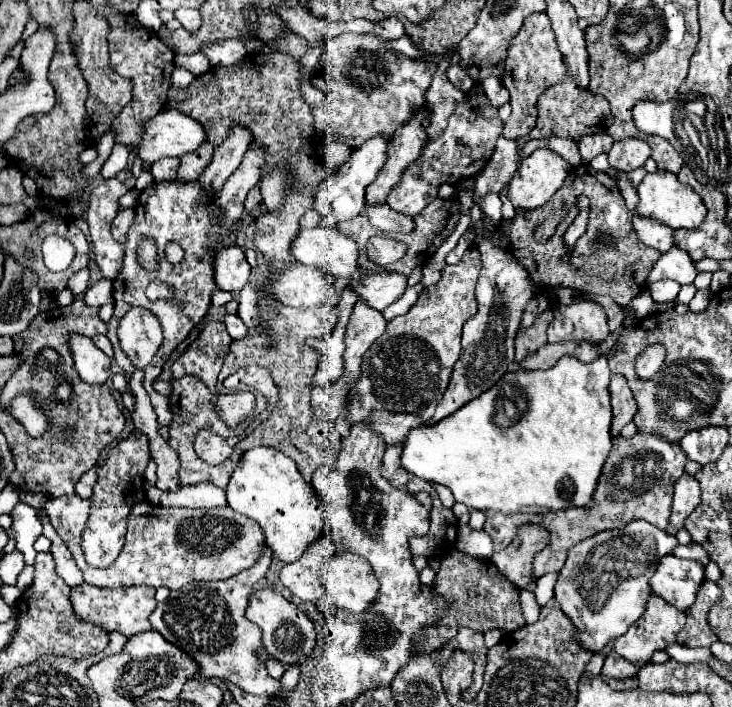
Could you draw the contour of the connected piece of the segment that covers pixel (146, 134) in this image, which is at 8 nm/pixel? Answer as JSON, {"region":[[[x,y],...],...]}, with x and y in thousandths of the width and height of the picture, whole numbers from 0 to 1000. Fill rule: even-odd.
{"region":[[[223,154],[195,174],[195,191],[184,214],[193,228],[212,231],[220,222],[247,222],[261,216],[277,199],[277,177],[245,157]]]}

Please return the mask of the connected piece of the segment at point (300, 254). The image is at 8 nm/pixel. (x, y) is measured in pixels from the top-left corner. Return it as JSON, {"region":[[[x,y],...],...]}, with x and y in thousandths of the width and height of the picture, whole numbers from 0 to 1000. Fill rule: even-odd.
{"region":[[[411,324],[398,344],[398,361],[449,392],[477,397],[488,389],[488,344],[460,324]]]}

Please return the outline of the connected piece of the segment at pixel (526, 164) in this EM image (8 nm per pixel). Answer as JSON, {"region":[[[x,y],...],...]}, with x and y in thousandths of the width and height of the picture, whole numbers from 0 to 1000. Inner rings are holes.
{"region":[[[734,211],[704,242],[693,279],[704,296],[725,298],[742,293],[753,276],[769,262],[780,233],[750,211]]]}

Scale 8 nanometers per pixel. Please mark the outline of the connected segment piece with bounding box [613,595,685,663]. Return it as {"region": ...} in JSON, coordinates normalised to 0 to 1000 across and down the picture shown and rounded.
{"region":[[[889,842],[889,847],[881,856],[881,867],[870,876],[870,881],[862,890],[857,890],[854,898],[840,904],[840,915],[837,918],[846,926],[851,926],[854,932],[862,932],[865,938],[884,938],[895,921],[903,921],[911,912],[922,909],[922,898],[933,887],[936,887],[936,867],[922,861],[922,859],[917,859],[914,853],[908,853],[898,842]]]}

